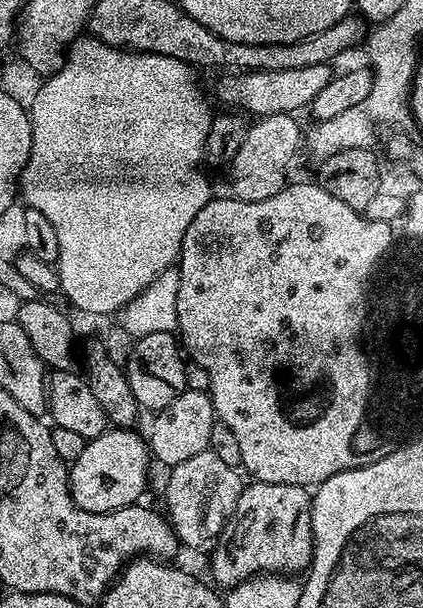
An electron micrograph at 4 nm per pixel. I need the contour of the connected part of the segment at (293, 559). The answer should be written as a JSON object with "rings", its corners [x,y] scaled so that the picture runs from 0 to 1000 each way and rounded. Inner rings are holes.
{"rings":[[[605,789],[577,796],[527,877],[496,905],[496,954],[511,964],[553,965],[615,946],[714,944],[740,913],[735,821],[738,813],[714,798]]]}

